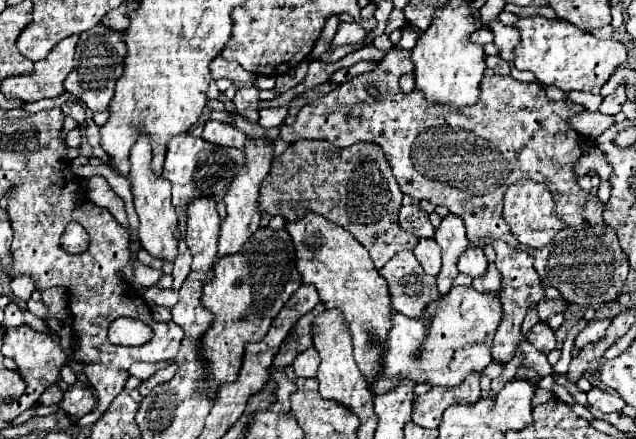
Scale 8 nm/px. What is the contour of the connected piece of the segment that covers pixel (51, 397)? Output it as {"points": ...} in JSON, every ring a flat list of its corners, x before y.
{"points":[[58,382,56,384,52,384,52,386,48,386,46,390,44,390,44,394,40,396,40,404,42,406,52,406,52,404,58,404,60,400,62,400,62,396,64,396,64,390,58,386]]}

